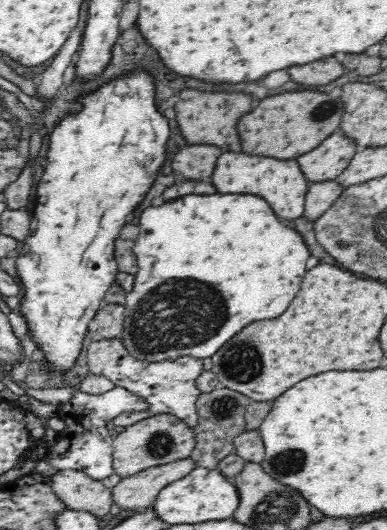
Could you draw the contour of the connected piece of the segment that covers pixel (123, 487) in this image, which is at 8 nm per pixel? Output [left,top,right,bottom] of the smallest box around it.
[112,457,196,513]

